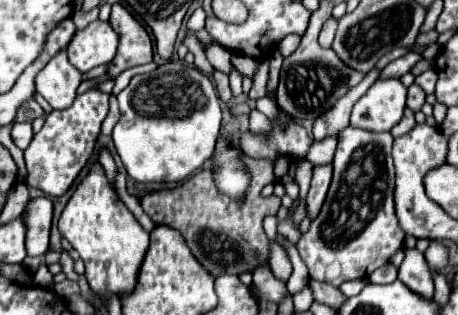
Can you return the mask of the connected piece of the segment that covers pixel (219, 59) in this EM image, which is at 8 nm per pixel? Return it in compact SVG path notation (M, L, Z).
M205 46L205 56L217 70L223 70L225 74L229 74L231 52L225 52L225 48L221 48L221 46Z

